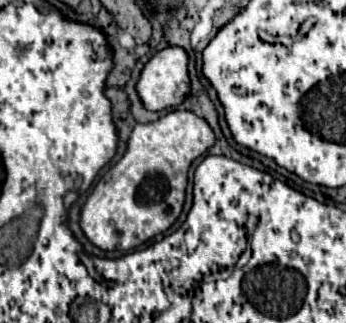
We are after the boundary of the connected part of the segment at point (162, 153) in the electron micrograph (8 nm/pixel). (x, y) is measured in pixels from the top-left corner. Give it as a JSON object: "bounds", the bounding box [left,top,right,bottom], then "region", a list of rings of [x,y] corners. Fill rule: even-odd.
{"bounds":[79,111,215,251],"region":[[[169,111],[153,123],[137,123],[125,155],[81,207],[79,223],[85,237],[103,251],[129,251],[167,231],[183,209],[189,165],[213,143],[215,135],[207,121],[191,111]]]}

